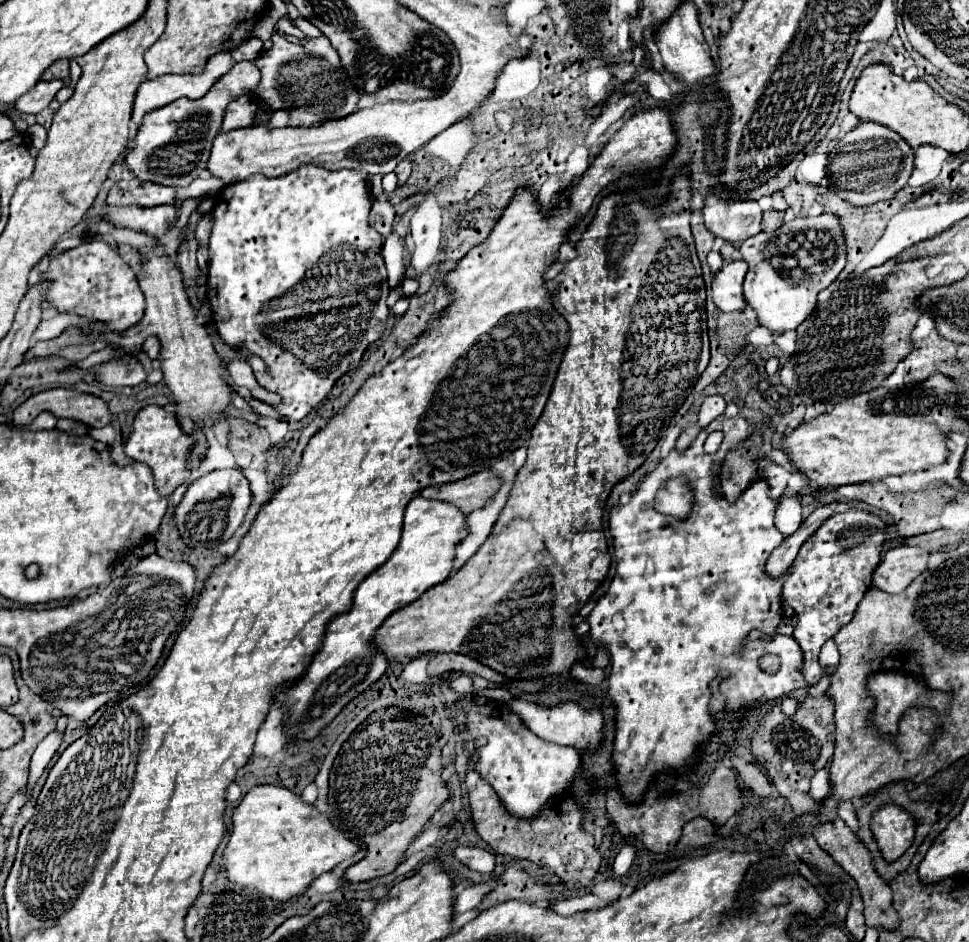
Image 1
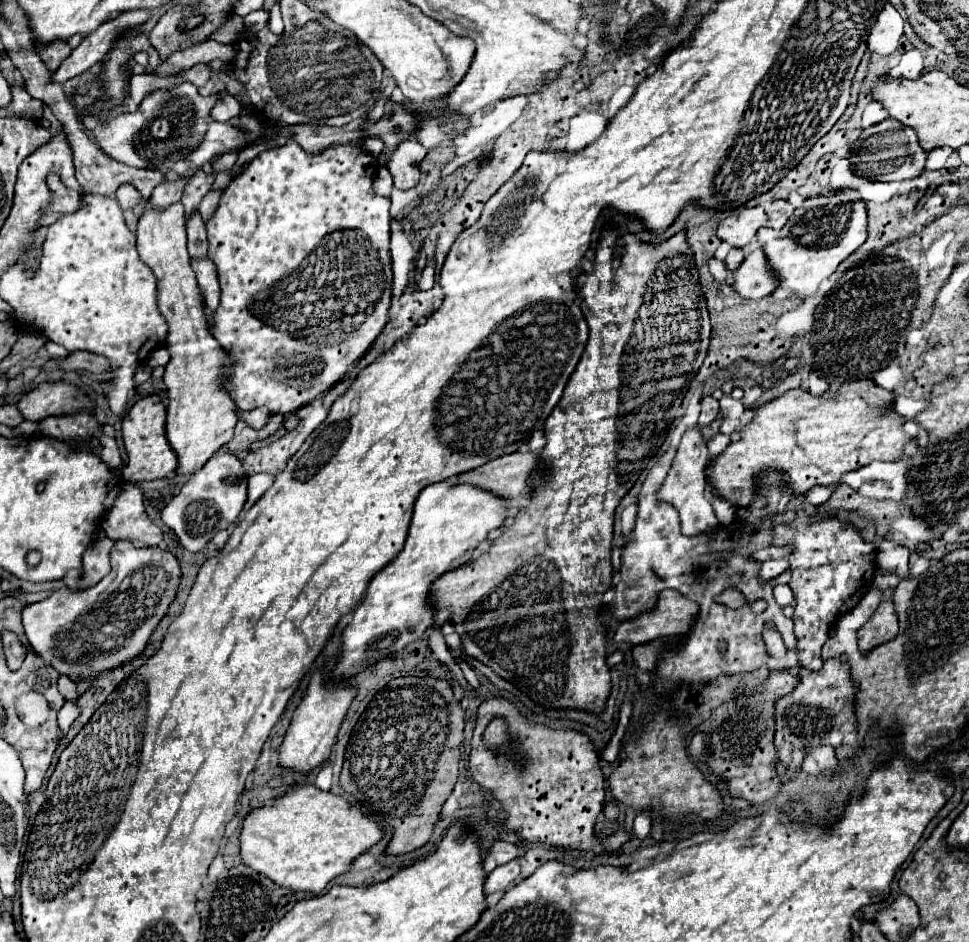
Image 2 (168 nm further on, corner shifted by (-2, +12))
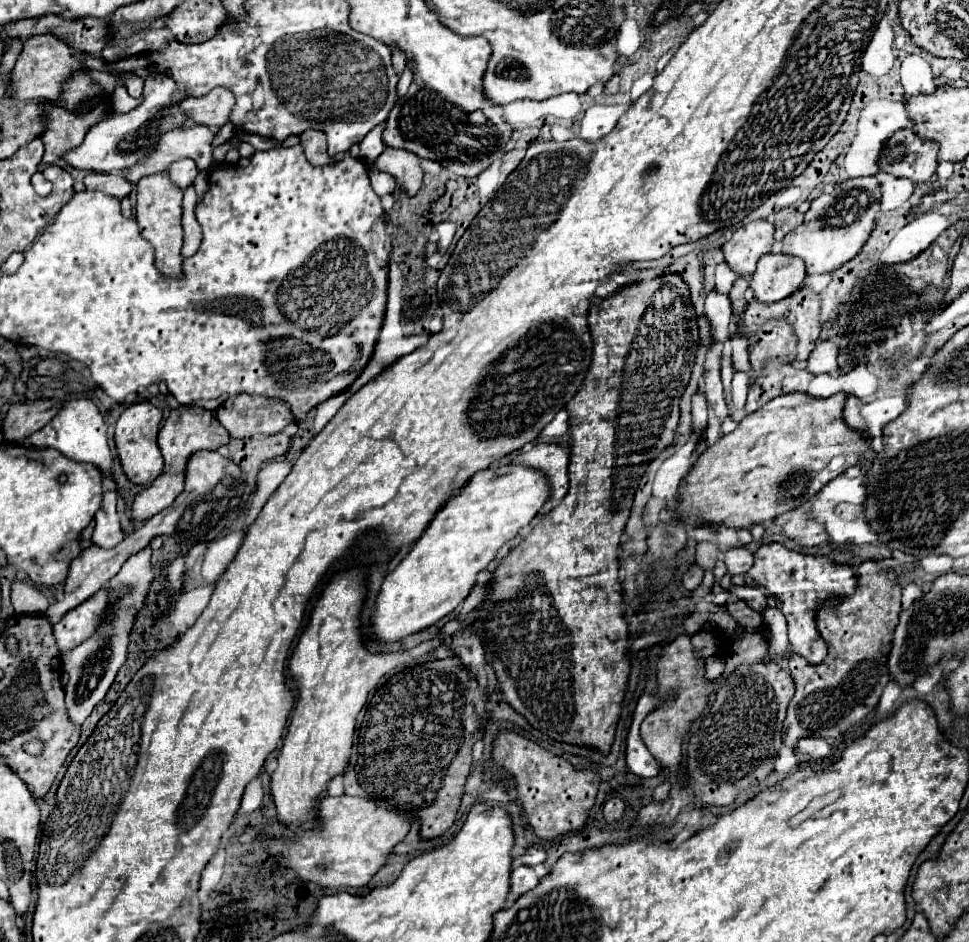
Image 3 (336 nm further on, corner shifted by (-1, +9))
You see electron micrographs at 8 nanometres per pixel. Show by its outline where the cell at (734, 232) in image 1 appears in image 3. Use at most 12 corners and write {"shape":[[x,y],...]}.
{"shape":[[752,221],[734,231],[722,247],[730,269],[752,275],[770,253],[770,221]]}

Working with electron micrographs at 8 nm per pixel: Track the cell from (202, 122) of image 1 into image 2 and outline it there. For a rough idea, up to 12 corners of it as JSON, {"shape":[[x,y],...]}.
{"shape":[[183,82],[133,114],[81,114],[113,160],[165,170],[199,146],[219,94]]}

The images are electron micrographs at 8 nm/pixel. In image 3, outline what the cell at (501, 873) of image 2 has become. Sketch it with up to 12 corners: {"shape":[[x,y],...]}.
{"shape":[[522,865],[510,877],[505,908],[536,887],[540,877]]}

